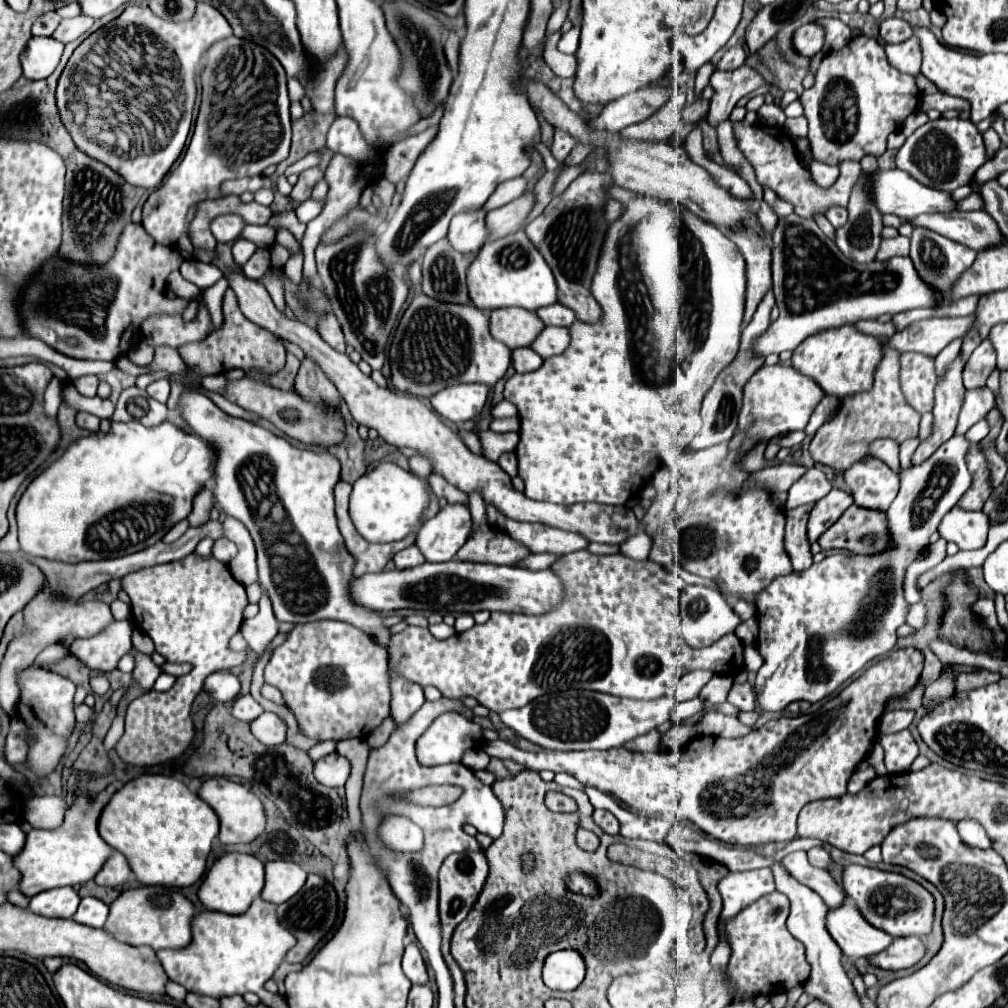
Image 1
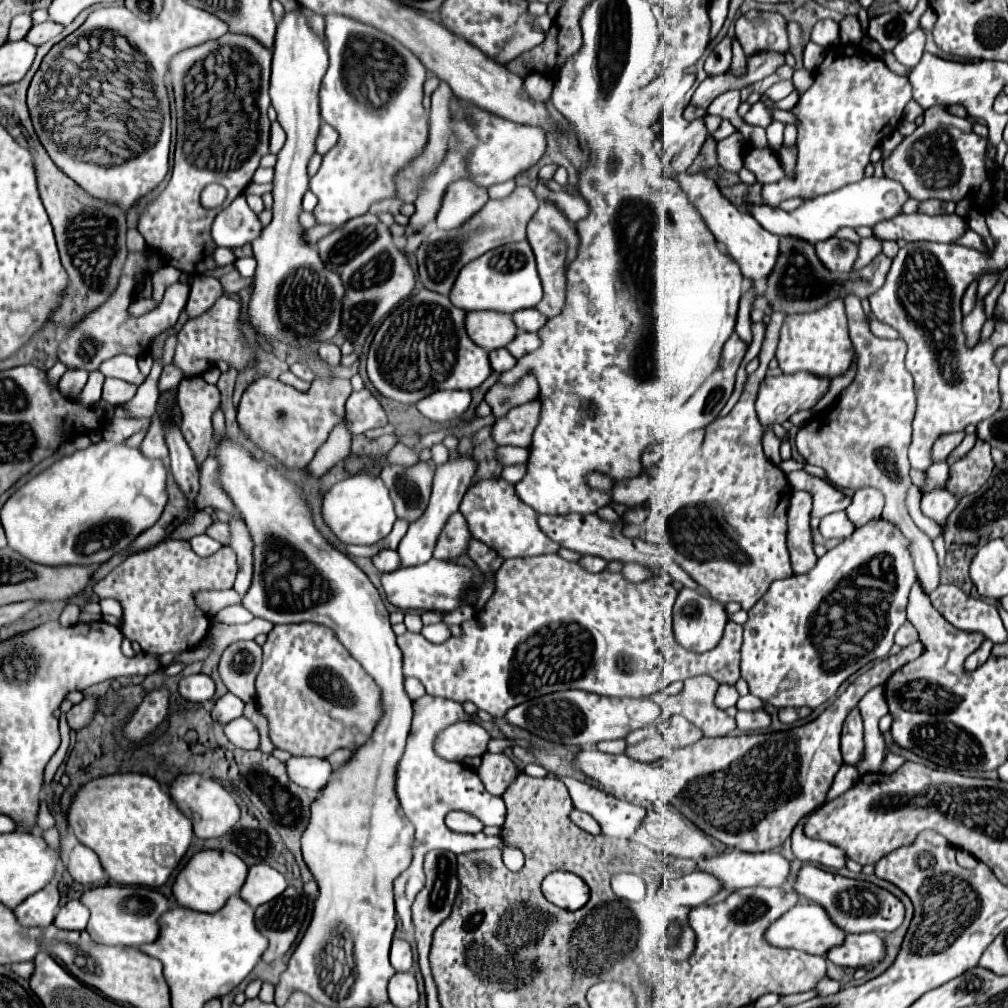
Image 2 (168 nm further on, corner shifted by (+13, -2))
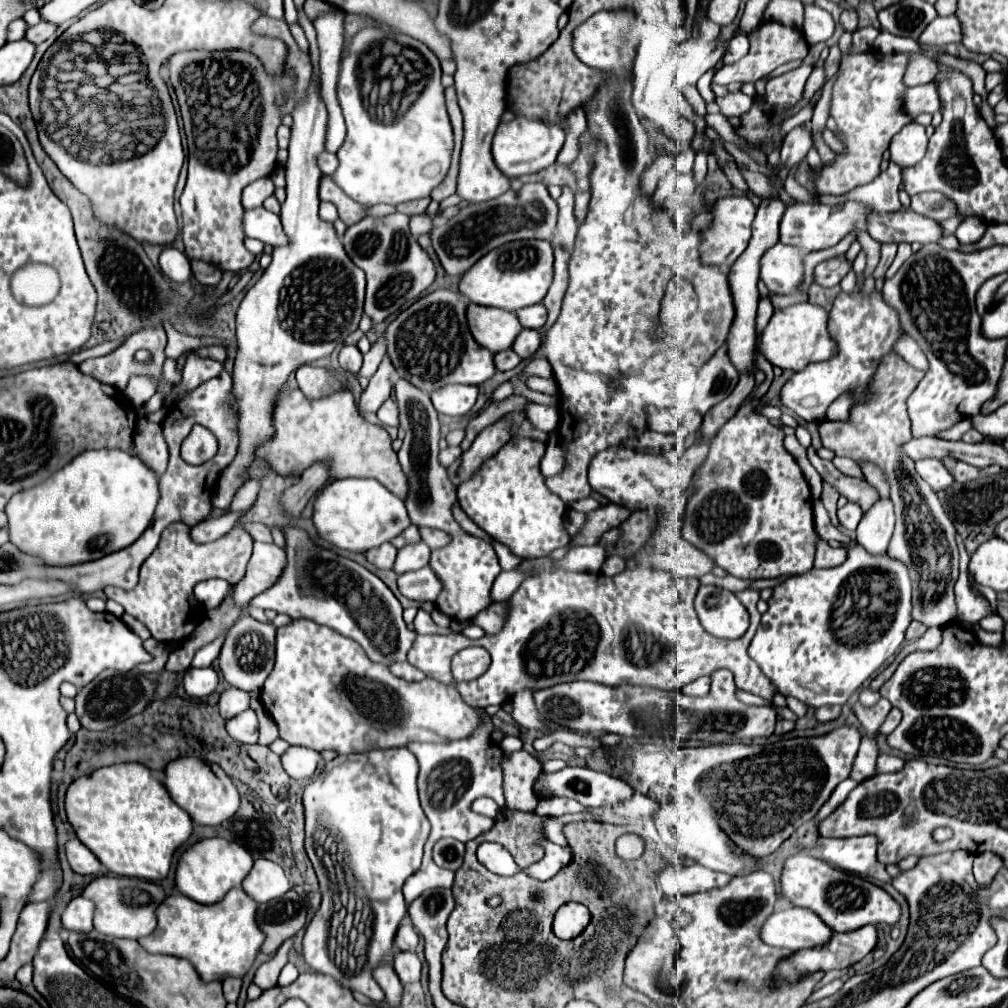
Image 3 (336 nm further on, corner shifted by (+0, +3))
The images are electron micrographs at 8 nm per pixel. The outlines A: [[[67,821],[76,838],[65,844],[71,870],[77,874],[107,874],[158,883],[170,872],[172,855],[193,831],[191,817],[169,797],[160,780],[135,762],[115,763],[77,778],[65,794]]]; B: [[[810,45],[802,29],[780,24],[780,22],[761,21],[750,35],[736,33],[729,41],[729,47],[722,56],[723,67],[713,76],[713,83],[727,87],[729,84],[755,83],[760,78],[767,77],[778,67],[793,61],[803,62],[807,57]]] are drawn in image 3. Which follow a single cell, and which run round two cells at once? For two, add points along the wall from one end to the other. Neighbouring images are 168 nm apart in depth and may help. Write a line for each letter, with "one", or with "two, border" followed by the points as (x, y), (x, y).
A: two, border (76, 838), (94, 855), (103, 870)
B: two, border (748, 35), (749, 46), (746, 53), (740, 59), (724, 65)

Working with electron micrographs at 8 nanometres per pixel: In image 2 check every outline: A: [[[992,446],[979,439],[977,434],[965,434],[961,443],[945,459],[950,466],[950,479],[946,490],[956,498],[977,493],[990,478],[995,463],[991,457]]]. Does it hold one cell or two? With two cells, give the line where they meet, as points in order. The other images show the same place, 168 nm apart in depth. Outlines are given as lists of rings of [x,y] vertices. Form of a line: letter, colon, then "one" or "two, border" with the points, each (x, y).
A: two, border (978, 438), (965, 453), (950, 466)

